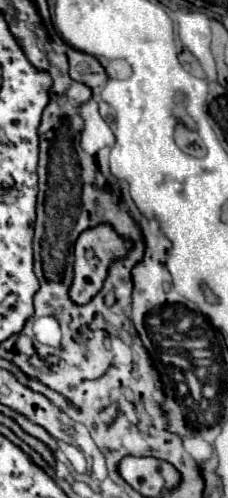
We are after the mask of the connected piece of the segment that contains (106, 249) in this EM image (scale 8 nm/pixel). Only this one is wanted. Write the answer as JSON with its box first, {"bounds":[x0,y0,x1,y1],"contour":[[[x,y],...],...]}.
{"bounds":[70,224,133,304],"contour":[[[98,224],[96,228],[88,228],[82,232],[82,236],[76,242],[76,262],[74,262],[74,282],[70,287],[70,298],[76,304],[86,304],[92,300],[92,296],[96,296],[102,288],[104,278],[108,276],[108,268],[113,261],[126,256],[130,248],[133,247],[132,242],[121,238],[110,224]]]}

